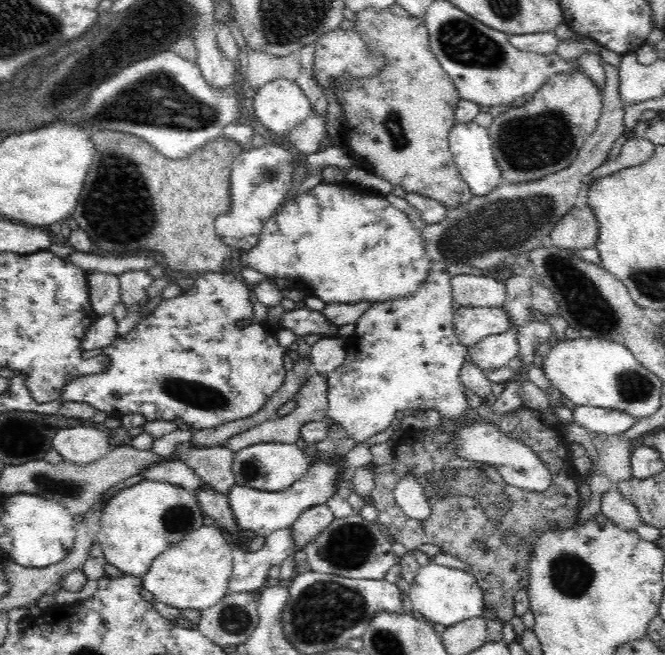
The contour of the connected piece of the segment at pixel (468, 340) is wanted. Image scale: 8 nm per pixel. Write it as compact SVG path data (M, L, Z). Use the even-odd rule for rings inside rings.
M456 307L454 330L464 346L474 346L490 334L500 334L510 328L512 319L502 307Z

